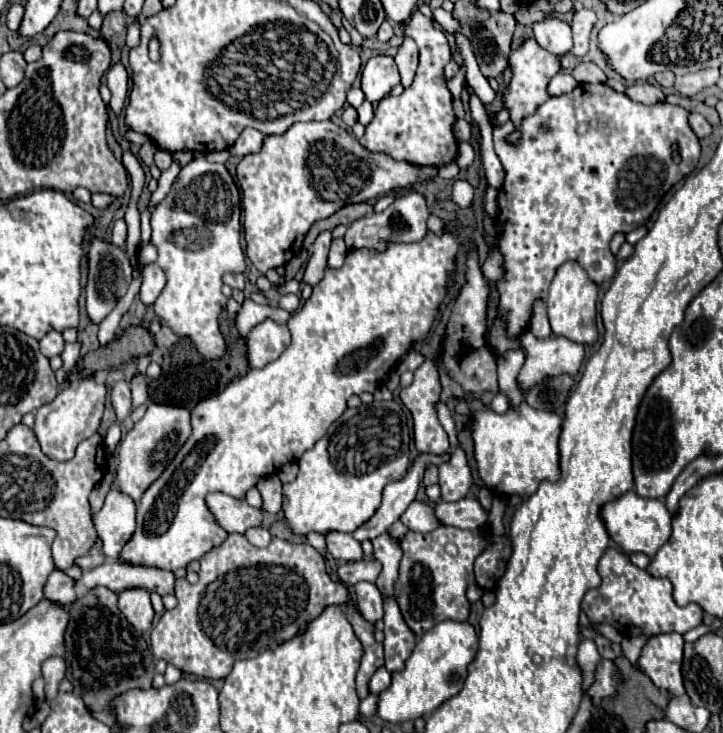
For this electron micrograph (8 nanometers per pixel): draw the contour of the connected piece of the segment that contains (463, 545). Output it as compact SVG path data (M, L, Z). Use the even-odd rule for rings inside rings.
M439 527L431 533L409 531L399 539L403 549L403 559L399 567L399 579L395 583L395 599L401 607L403 619L409 629L421 637L433 625L443 619L467 621L469 617L469 601L465 597L467 585L473 577L473 561L485 549L485 541L481 537L483 529L469 531L459 527ZM447 543L457 545L459 553L451 555L447 551Z

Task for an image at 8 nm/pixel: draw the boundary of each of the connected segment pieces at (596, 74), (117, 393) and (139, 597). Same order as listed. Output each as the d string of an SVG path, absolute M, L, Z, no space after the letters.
M581 63L575 67L573 71L573 77L579 81L579 83L605 83L607 81L607 75L595 65L595 63Z
M119 381L111 391L111 403L115 407L117 419L125 421L125 417L131 413L131 389L127 381Z
M133 587L133 589L121 591L119 593L119 609L137 631L151 629L155 611L151 607L149 591L143 591L143 587Z

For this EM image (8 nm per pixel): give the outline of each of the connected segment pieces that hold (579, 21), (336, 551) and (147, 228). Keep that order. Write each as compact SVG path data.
M579 9L579 11L575 11L575 15L573 15L573 25L571 25L571 29L573 29L573 55L577 55L577 57L581 57L581 55L587 55L587 51L589 51L589 33L591 33L591 27L593 27L593 23L597 21L597 17L595 17L595 13L593 11L589 11L589 9Z
M333 531L325 539L327 539L327 549L335 559L341 559L341 561L359 561L359 559L363 559L361 543L357 539L353 539L353 535Z
M149 211L141 213L141 241L139 247L145 247L151 239L151 225L149 225Z

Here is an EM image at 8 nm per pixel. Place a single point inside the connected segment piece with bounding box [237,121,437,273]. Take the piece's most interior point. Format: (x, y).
(314, 169)

